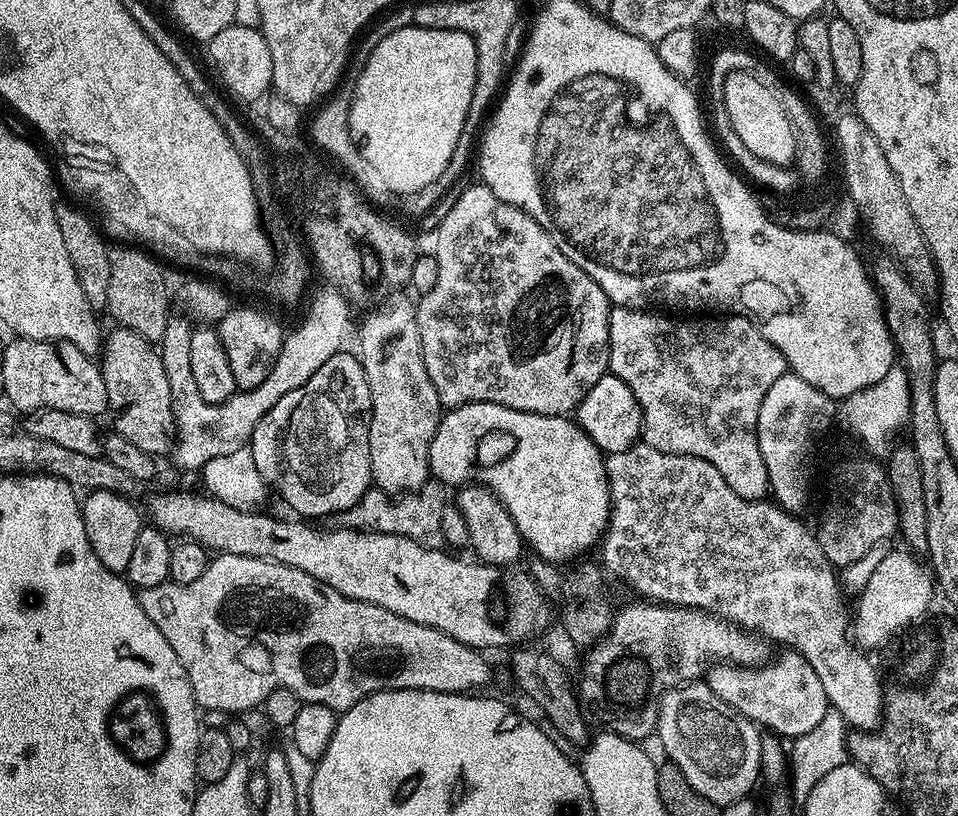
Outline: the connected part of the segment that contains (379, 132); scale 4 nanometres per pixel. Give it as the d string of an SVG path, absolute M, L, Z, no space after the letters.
M409 26L386 34L367 55L356 89L350 92L350 134L375 179L392 184L397 197L412 196L446 170L446 162L450 162L454 146L458 146L458 134L462 134L470 98L474 98L476 42L470 34L458 30Z

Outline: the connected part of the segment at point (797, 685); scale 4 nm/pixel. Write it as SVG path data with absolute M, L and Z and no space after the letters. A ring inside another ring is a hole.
M787 650L776 661L763 666L741 668L735 664L712 666L707 669L706 682L722 702L738 710L753 724L777 737L795 738L814 730L830 711L826 690L814 674L814 666L806 662L802 653ZM709 671L709 672L708 672Z

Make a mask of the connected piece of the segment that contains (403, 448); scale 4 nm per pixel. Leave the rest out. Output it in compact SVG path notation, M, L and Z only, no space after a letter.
M393 294L367 313L360 324L360 364L364 367L366 382L372 395L372 419L368 422L370 442L370 466L372 484L389 494L403 494L429 483L430 442L440 425L442 405L430 374L426 374L426 362L422 358L422 338L418 334L416 304L406 297Z

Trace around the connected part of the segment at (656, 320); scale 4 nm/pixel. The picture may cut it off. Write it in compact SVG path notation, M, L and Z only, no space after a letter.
M613 307L608 314L608 325L610 326L610 350L608 351L608 371L613 376L622 378L626 386L638 398L638 406L642 410L644 426L642 429L643 443L654 446L654 450L659 452L669 452L670 454L686 454L687 456L697 456L703 460L709 460L715 468L729 481L744 480L742 494L748 500L764 500L769 495L768 475L766 474L766 462L762 462L762 450L758 450L756 441L756 427L758 426L758 410L762 406L762 398L766 398L766 390L778 382L785 372L789 371L789 366L784 361L784 355L779 348L775 348L766 338L762 338L759 330L750 323L744 316L725 315L723 318L708 318L712 320L696 320L700 318L688 318L692 320L671 320L671 315L661 314L656 310L641 310L639 308Z

